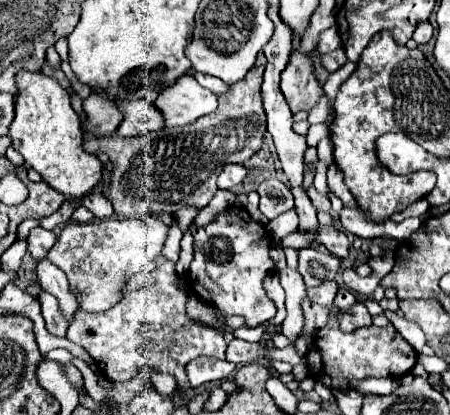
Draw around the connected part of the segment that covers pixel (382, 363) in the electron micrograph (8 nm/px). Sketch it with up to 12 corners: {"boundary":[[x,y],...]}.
{"boundary":[[335,320],[307,354],[315,380],[349,390],[403,376],[417,352],[391,324],[343,334]]}

